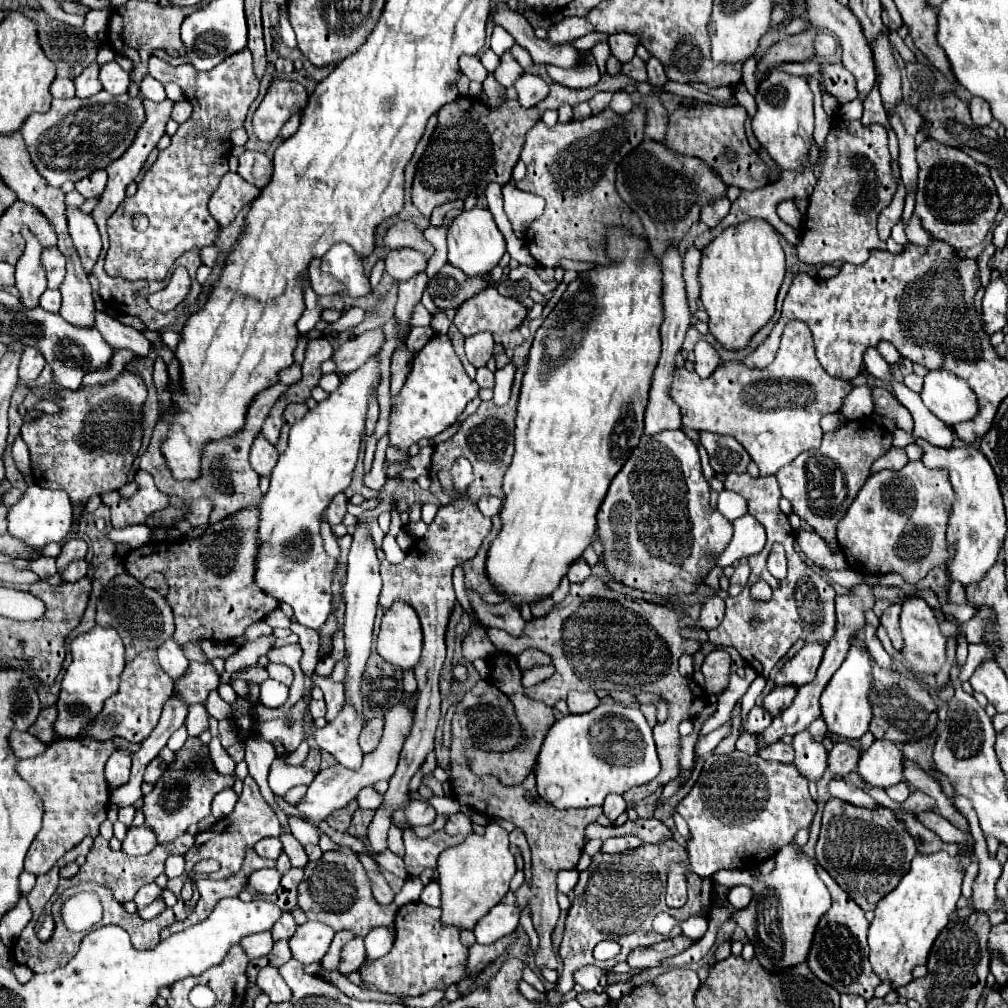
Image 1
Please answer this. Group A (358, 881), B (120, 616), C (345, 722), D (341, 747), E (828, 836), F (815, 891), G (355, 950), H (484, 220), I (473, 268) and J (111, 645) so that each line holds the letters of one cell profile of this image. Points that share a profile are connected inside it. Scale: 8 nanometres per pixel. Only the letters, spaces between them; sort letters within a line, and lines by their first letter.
A
B
C D
E
F
G
H I
J

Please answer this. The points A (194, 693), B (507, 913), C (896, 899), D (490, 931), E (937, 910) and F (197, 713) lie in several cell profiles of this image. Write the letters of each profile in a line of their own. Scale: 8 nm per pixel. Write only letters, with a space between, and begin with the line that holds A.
A
B D
C E
F

